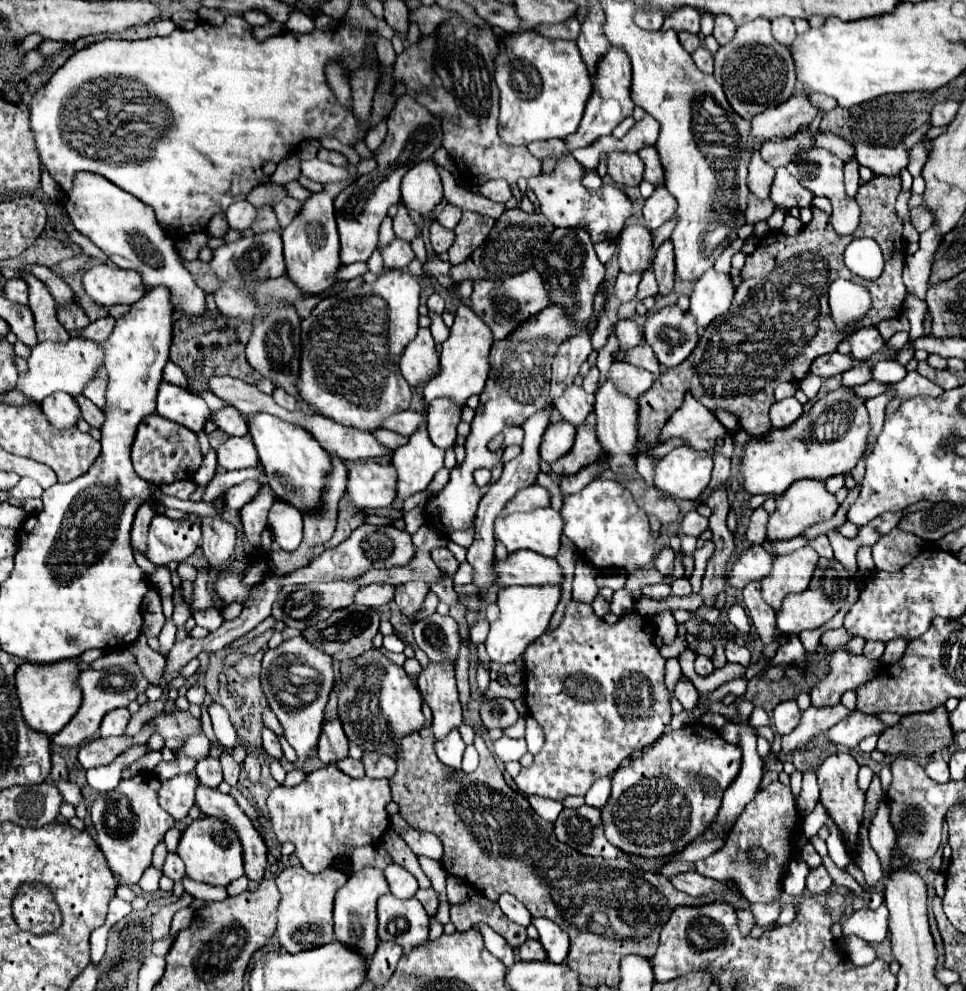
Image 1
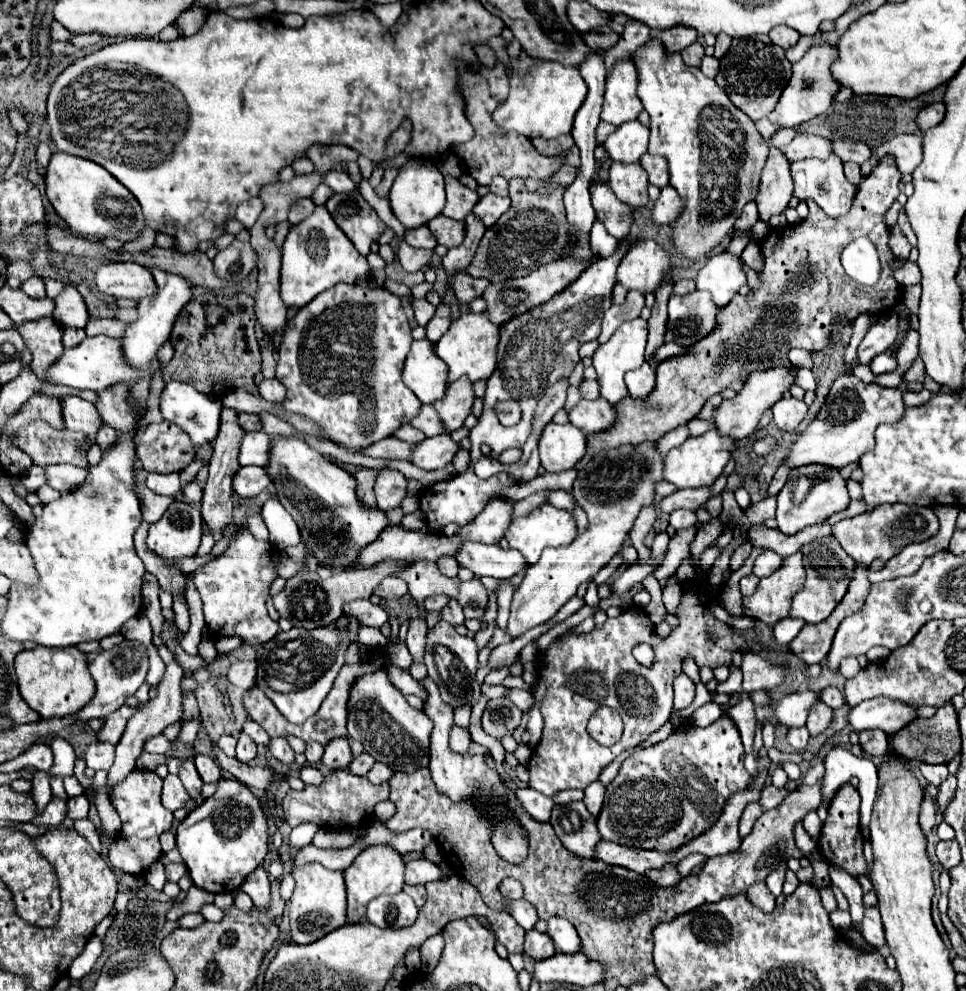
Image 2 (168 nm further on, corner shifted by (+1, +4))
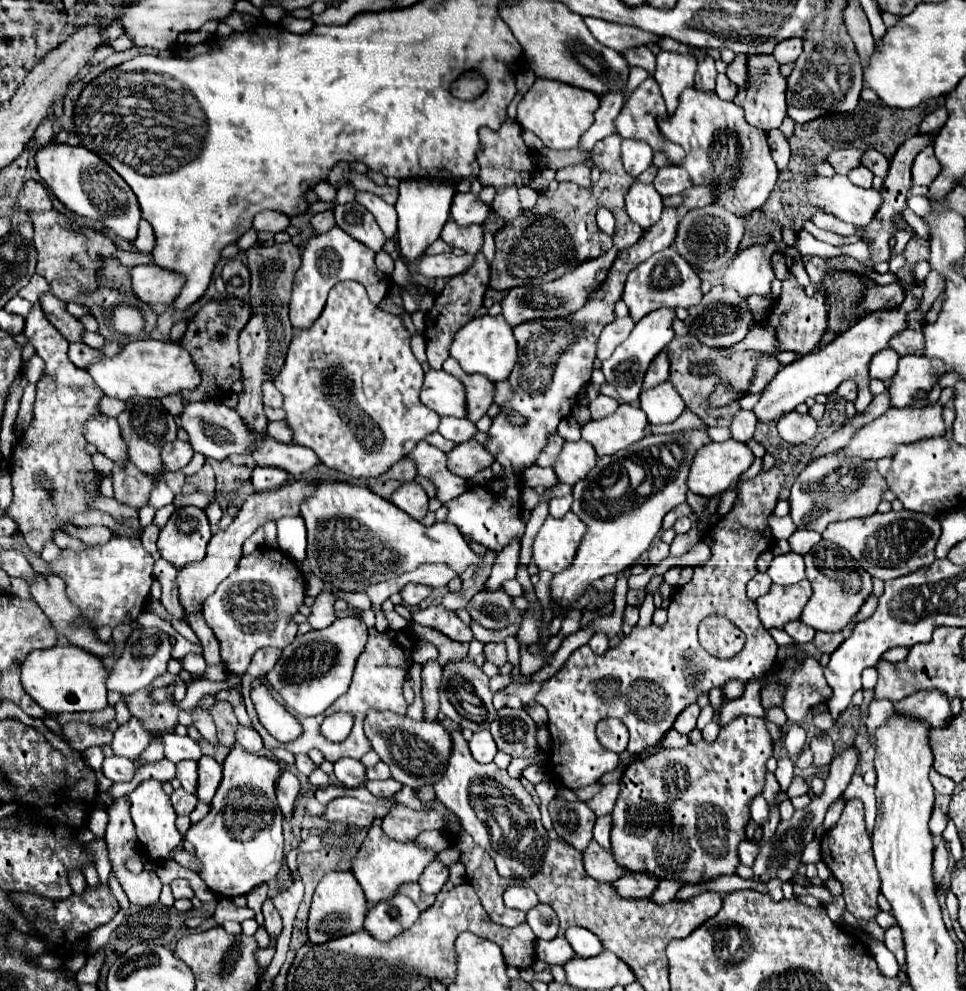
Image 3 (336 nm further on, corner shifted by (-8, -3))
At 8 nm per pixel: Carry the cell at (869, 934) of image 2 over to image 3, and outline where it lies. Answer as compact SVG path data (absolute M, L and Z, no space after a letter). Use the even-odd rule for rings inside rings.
M892 925L890 929L886 929L884 945L896 955L898 963L904 965L904 943L902 943L902 931L900 931L898 925Z

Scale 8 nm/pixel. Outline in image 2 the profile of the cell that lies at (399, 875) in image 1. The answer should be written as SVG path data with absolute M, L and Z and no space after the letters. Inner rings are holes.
M427 858L411 860L405 864L405 882L407 884L427 884L441 878L441 870Z

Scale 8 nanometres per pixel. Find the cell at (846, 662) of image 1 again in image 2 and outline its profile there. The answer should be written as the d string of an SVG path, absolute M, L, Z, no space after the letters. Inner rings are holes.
M817 700L809 712L805 726L809 728L811 736L819 736L831 724L831 720L833 720L833 710L829 706L825 706L821 700Z

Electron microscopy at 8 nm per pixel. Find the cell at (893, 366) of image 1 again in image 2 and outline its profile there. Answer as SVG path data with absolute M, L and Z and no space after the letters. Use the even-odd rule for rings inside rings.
M877 354L873 360L871 360L871 370L873 370L873 374L885 374L885 372L891 372L891 370L895 370L897 368L897 362L895 362L895 358L891 356L891 354Z

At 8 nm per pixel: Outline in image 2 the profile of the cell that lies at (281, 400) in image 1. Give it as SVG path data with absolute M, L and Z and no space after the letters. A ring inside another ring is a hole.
M277 378L263 380L257 388L259 388L259 392L261 392L261 398L265 398L265 400L279 402L279 400L285 398L285 386L283 386Z

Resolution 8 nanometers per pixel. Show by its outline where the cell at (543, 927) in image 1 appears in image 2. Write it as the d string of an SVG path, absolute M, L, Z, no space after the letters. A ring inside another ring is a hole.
M551 918L547 934L553 938L557 952L573 954L581 950L581 938L577 936L577 930L565 918Z

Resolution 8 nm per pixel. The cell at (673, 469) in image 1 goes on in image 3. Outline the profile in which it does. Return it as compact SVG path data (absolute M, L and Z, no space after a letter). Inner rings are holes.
M728 439L724 443L708 443L702 445L690 465L690 473L686 479L686 485L692 493L698 493L702 497L712 497L718 495L722 491L726 491L728 487L732 487L738 477L754 463L754 453L750 451L750 447L746 443L740 443L736 439Z

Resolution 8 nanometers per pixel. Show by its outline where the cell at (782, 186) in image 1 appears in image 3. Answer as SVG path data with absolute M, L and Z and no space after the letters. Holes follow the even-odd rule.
M774 129L768 133L768 145L772 149L772 157L778 165L778 169L784 171L788 167L788 161L790 161L790 147L788 147L786 137L780 133L780 129Z

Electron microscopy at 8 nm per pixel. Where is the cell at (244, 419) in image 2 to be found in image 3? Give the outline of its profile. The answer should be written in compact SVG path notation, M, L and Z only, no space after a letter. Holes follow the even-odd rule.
M268 421L268 437L282 441L282 443L290 443L292 431L286 427L284 421Z

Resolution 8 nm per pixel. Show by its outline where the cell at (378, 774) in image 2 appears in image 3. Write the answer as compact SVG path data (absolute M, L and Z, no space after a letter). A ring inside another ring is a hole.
M384 779L384 781L366 781L366 789L374 795L374 797L388 797L396 791L402 789L402 785L394 779Z

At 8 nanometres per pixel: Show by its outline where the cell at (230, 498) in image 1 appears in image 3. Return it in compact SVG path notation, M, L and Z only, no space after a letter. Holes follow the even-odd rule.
M254 467L252 471L252 485L254 485L254 491L270 491L270 489L278 489L286 483L288 475L286 471L278 471L274 467Z

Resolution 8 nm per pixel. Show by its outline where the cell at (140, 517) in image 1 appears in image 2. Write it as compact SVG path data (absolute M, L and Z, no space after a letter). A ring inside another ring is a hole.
M141 522L141 526L135 532L135 550L137 556L143 560L147 572L151 572L157 580L161 590L173 594L173 596L181 596L185 600L185 584L187 584L187 576L181 574L173 564L165 562L161 556L149 552L145 540L147 540L147 522Z

